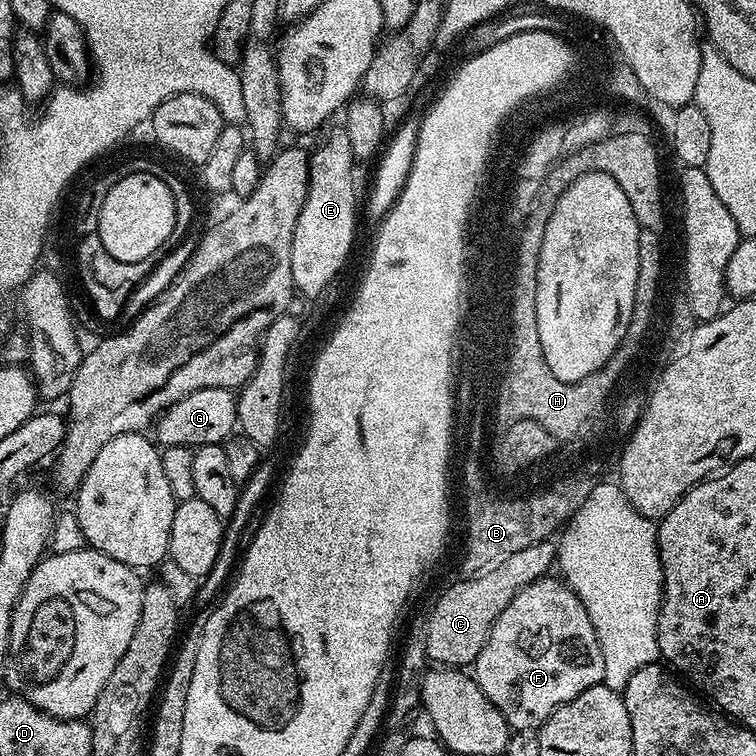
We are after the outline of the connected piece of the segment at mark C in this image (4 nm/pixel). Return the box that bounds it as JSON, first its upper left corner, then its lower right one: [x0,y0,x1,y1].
[426,539,557,669]

